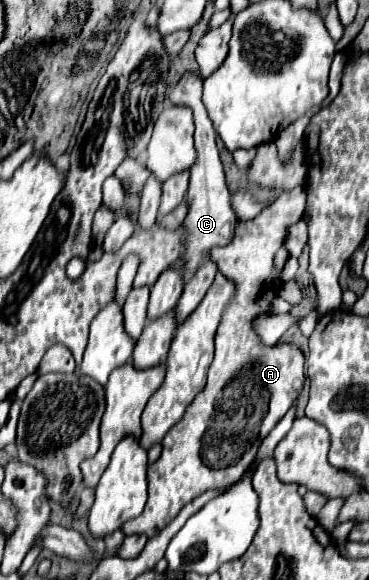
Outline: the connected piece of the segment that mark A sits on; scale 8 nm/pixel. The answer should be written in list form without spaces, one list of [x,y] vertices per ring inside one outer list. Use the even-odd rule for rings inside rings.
[[[303,186],[292,189],[289,199],[287,199],[286,193],[282,193],[258,217],[238,223],[232,243],[228,243],[224,247],[216,247],[216,251],[212,251],[212,261],[216,261],[218,269],[228,279],[232,279],[236,283],[236,287],[238,287],[236,297],[224,311],[224,321],[220,323],[218,333],[216,333],[216,357],[208,371],[208,383],[202,389],[202,393],[196,395],[192,405],[186,409],[182,421],[178,421],[176,427],[172,427],[172,431],[168,431],[168,435],[164,437],[160,459],[148,467],[148,479],[150,479],[148,503],[140,517],[132,519],[132,523],[124,523],[126,535],[144,533],[144,535],[152,537],[160,529],[164,529],[186,503],[190,503],[204,491],[210,491],[210,489],[224,491],[230,485],[234,485],[246,471],[248,463],[252,463],[252,457],[256,455],[256,447],[260,445],[260,441],[286,415],[286,411],[290,409],[290,405],[294,403],[294,399],[298,397],[298,393],[304,387],[304,369],[302,369],[304,355],[302,355],[302,351],[296,345],[288,345],[288,343],[266,347],[266,345],[262,345],[260,337],[254,333],[254,329],[250,325],[254,317],[270,313],[270,301],[276,297],[278,287],[280,287],[280,279],[276,277],[276,273],[272,269],[274,253],[282,247],[286,227],[296,223],[302,217],[302,211],[306,206],[306,192]],[[242,439],[256,439],[256,447],[242,447],[244,445]]]

